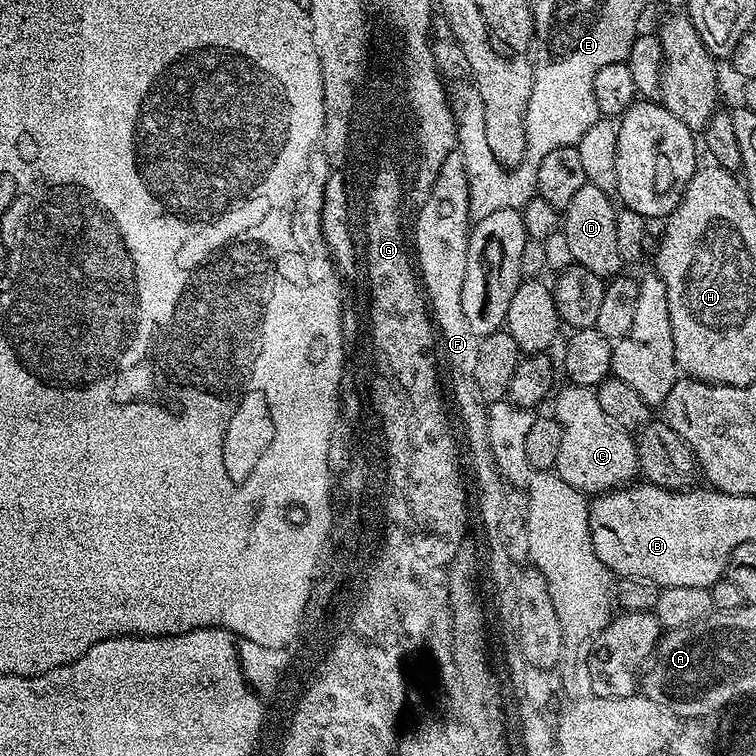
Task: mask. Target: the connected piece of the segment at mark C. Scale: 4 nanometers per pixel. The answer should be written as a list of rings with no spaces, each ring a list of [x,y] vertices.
[[[561,387],[557,391],[556,411],[554,417],[561,426],[561,449],[558,450],[555,471],[570,486],[585,494],[603,494],[617,488],[623,488],[629,482],[635,481],[638,476],[639,458],[636,453],[637,441],[619,424],[612,423],[610,418],[598,406],[598,398],[591,387]]]

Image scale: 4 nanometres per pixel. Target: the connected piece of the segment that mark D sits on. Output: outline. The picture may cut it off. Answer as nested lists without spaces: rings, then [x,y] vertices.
[[[585,182],[582,190],[576,191],[574,198],[570,198],[567,208],[562,212],[562,231],[566,236],[567,245],[570,246],[573,261],[603,278],[615,277],[622,267],[616,230],[618,208],[614,200],[612,205],[612,200],[613,197],[609,193]]]

